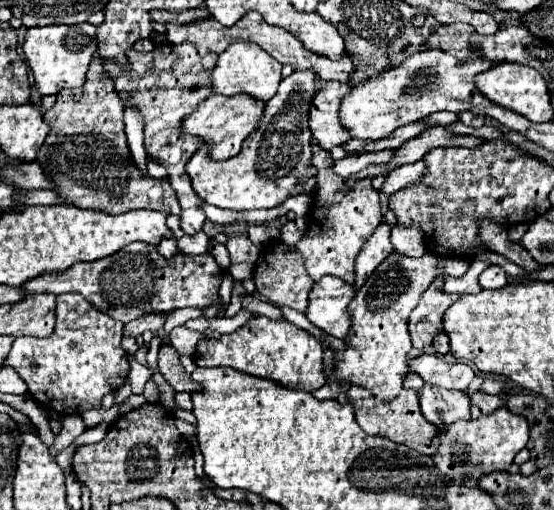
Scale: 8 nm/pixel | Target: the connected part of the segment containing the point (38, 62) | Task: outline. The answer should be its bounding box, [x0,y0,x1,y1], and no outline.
[22,23,98,95]

